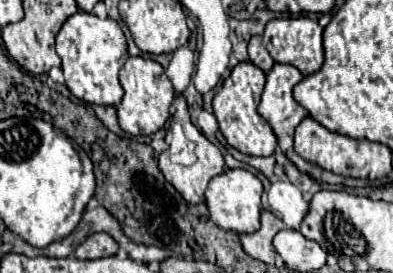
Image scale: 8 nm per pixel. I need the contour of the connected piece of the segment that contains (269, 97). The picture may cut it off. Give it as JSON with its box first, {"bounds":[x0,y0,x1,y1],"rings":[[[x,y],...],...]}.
{"bounds":[258,63,312,177],"rings":[[[274,63],[274,67],[266,73],[266,87],[264,87],[264,91],[262,91],[262,99],[260,99],[260,105],[258,105],[258,113],[270,123],[274,135],[278,137],[278,145],[280,145],[282,153],[298,167],[300,173],[306,173],[306,175],[312,177],[312,165],[310,165],[308,161],[304,161],[304,159],[294,151],[294,147],[292,147],[294,129],[298,127],[298,123],[300,123],[304,117],[308,117],[308,111],[306,111],[302,105],[298,105],[298,103],[294,101],[294,97],[292,97],[292,87],[294,87],[296,83],[300,83],[300,81],[302,81],[302,73],[300,73],[296,67],[292,67],[292,65],[282,65],[282,63]]]}

